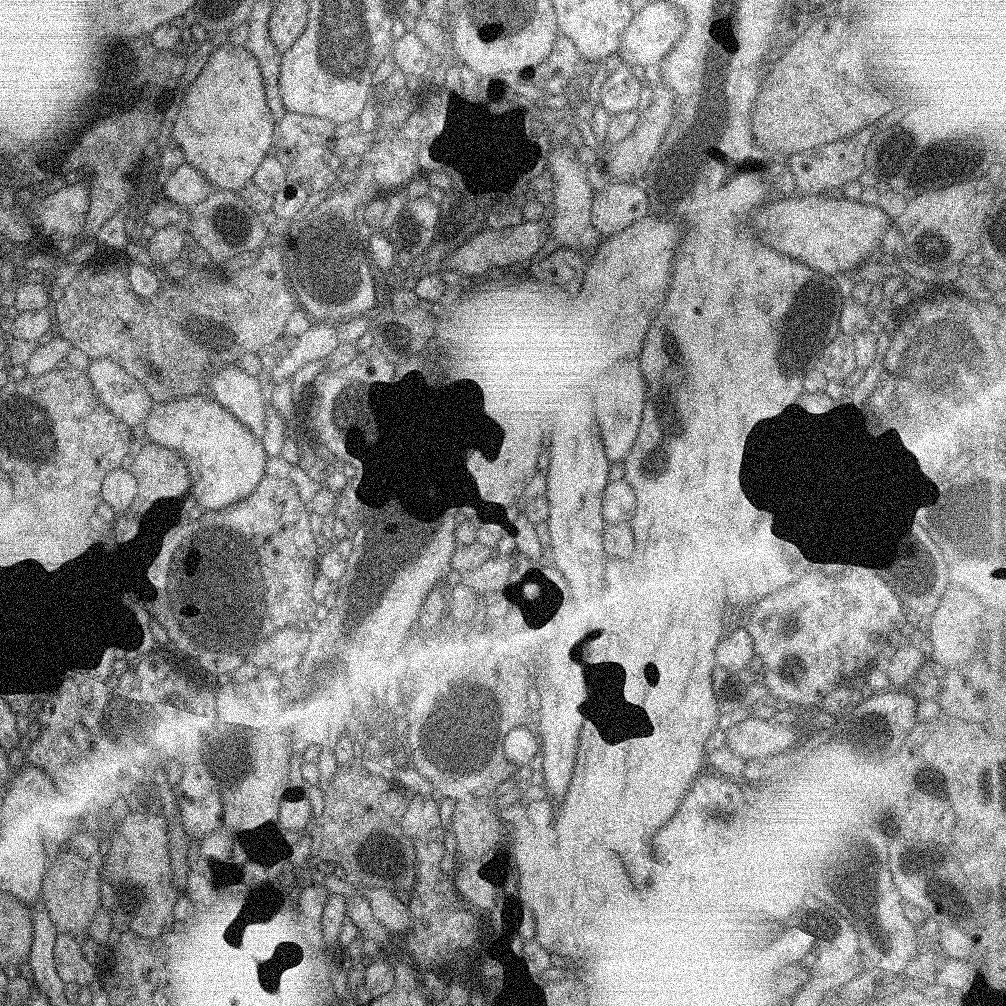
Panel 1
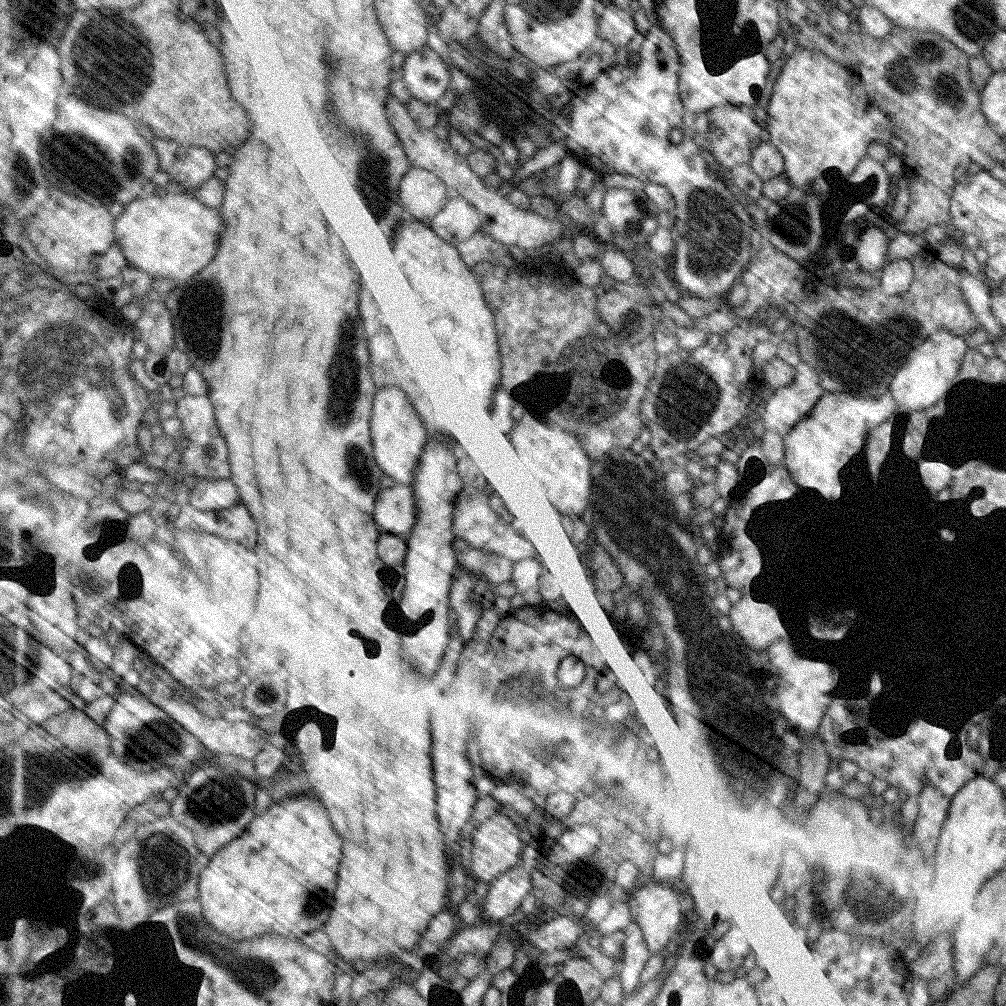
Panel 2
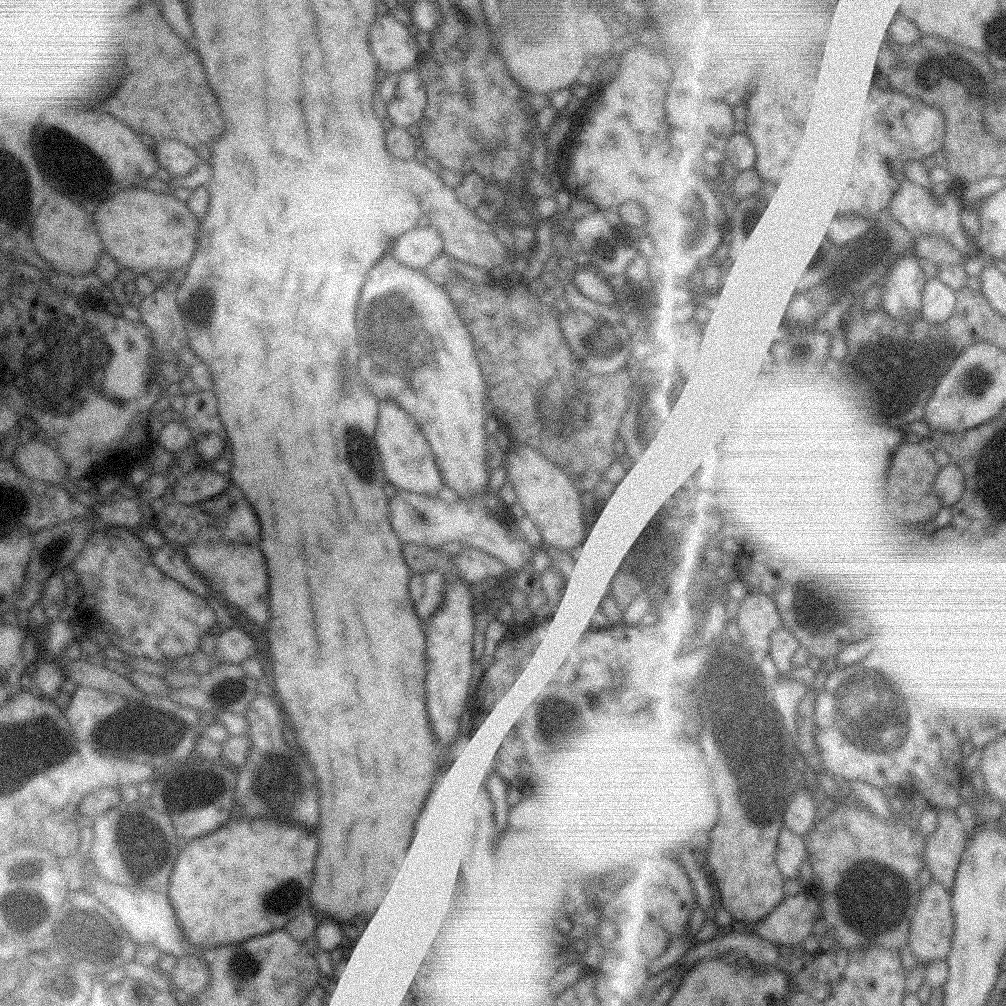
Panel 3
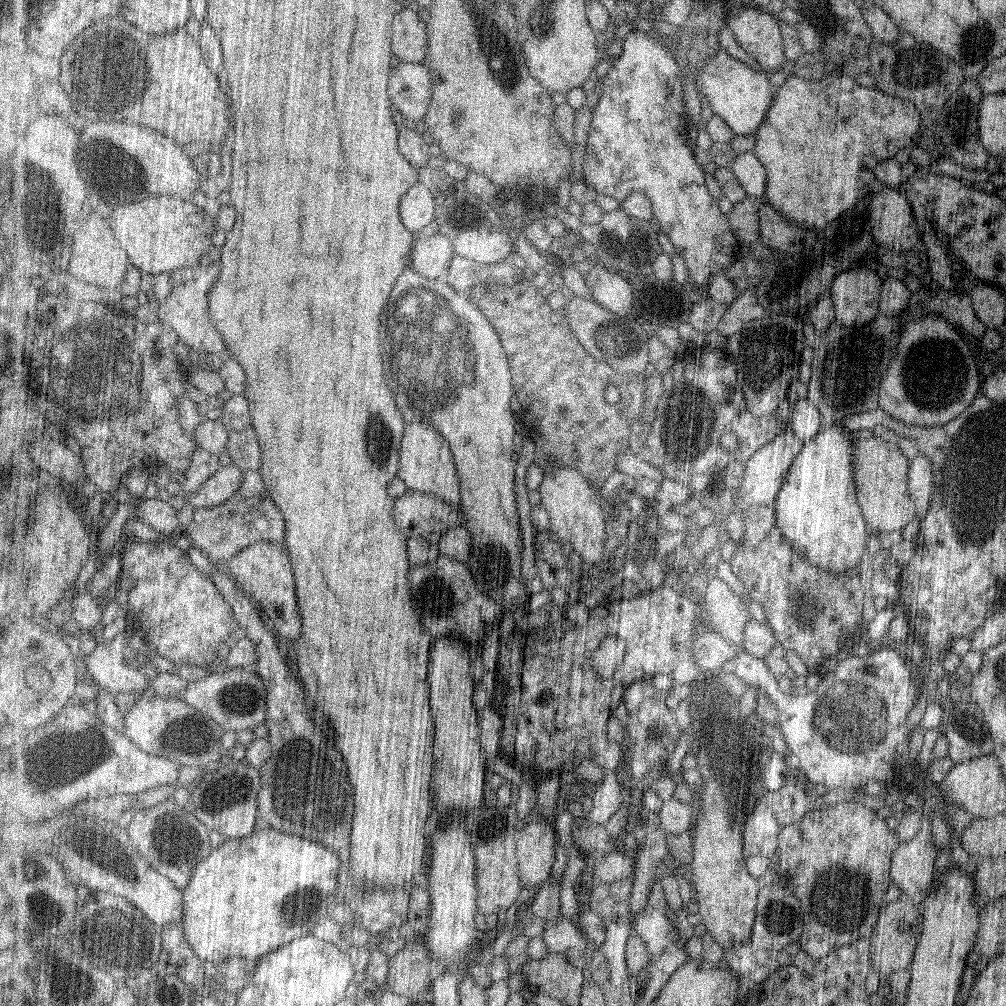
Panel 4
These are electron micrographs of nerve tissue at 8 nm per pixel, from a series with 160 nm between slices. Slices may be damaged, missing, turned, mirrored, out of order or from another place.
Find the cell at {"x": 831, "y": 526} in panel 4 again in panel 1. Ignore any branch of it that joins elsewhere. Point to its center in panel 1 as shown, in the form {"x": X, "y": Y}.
{"x": 225, "y": 462}

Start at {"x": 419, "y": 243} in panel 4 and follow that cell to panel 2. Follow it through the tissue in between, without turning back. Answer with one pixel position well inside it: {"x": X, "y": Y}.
{"x": 459, "y": 222}

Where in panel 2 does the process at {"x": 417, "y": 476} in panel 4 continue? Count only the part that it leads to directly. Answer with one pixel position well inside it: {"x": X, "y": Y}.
{"x": 400, "y": 437}

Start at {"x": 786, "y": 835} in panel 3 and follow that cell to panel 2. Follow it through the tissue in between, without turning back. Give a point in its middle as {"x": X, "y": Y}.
{"x": 796, "y": 872}

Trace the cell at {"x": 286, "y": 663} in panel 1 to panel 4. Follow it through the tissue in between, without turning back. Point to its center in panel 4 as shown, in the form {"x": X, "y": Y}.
{"x": 726, "y": 611}

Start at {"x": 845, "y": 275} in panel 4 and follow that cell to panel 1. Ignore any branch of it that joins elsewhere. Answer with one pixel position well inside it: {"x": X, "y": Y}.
{"x": 168, "y": 243}

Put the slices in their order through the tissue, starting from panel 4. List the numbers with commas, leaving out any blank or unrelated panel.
4, 3, 2, 1

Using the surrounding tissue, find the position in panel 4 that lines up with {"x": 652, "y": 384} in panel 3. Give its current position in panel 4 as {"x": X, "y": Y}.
{"x": 669, "y": 380}

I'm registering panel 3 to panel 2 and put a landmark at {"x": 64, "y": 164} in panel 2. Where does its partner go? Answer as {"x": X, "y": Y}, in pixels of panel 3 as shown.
{"x": 46, "y": 159}

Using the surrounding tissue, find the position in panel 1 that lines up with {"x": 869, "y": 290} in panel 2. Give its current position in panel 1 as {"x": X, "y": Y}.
{"x": 172, "y": 305}

